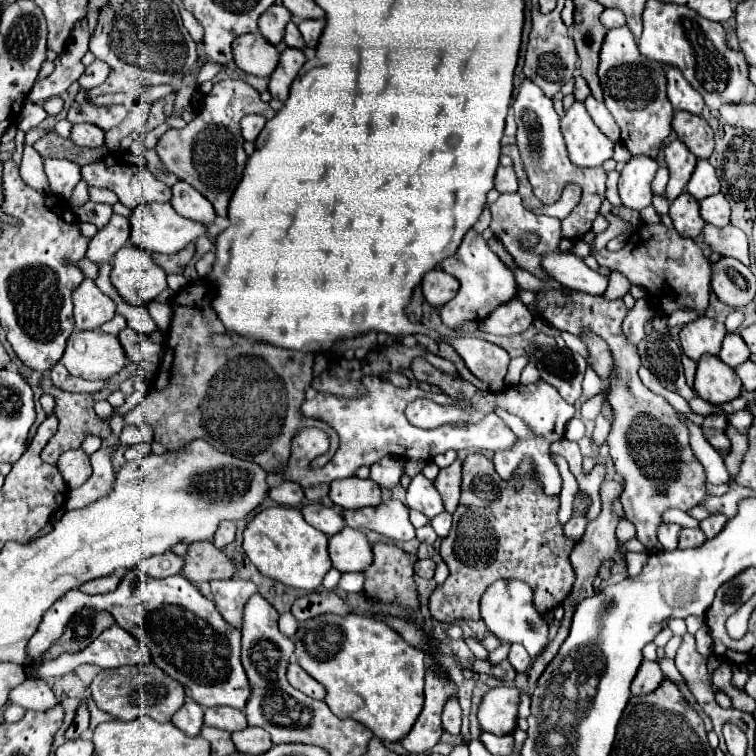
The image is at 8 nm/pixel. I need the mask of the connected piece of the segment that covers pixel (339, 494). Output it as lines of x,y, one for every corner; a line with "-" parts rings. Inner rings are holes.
336,479
330,483
330,499
342,509
360,509
380,503
380,487
370,479

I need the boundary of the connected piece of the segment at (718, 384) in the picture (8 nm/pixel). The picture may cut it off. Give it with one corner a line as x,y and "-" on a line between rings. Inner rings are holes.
704,355
698,361
694,391
712,405
724,405
740,395
742,383
732,367
714,355

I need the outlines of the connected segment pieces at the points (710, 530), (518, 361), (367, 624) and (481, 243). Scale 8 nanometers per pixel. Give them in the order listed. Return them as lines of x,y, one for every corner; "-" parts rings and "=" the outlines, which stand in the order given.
710,515
708,519
704,519
704,521
700,521
700,529
704,531
704,535
706,535
706,539
712,539
712,535
718,535
720,533
720,527
724,527
724,523
726,523
728,519
724,517
724,515
=
523,355
517,358
512,358
509,363
508,371
505,377
505,383
507,386
519,384
521,372
528,364
527,355
=
318,615
300,623
296,635
296,661
326,689
324,703
340,719
356,719
368,727
380,741
400,741
416,723
424,703
424,651
408,645
400,633
390,629
384,621
362,615
=
470,229
464,235
464,241
458,247
456,255
444,259
440,263
440,267
460,281
460,289
458,289
456,297
450,303
446,303
440,311
440,319
450,329
458,327
462,321
476,321
476,323
484,321
498,305
514,299
518,293
512,271
508,271
508,267
490,251
484,237
480,233
476,233
474,229

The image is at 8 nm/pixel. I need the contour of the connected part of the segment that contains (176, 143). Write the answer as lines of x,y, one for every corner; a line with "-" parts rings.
232,79
218,81
206,95
196,119
192,119
184,129
166,131
156,145
156,153
162,159
164,167
178,179
190,183
196,191
200,191
214,205
218,217
226,217
230,197
236,191
246,167
248,157
242,147
244,139
240,131
240,119
252,113
266,119
272,119
272,115
276,115
276,111
268,103
264,103
258,91
248,83

